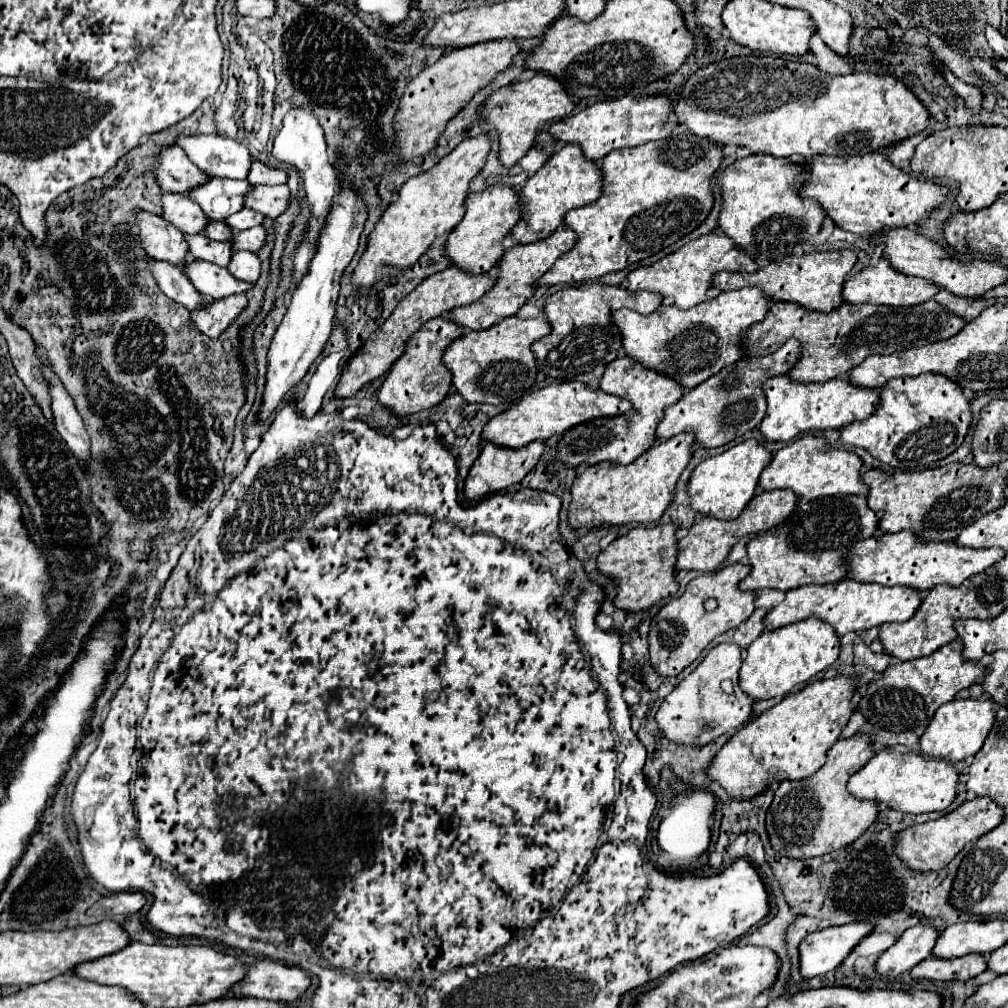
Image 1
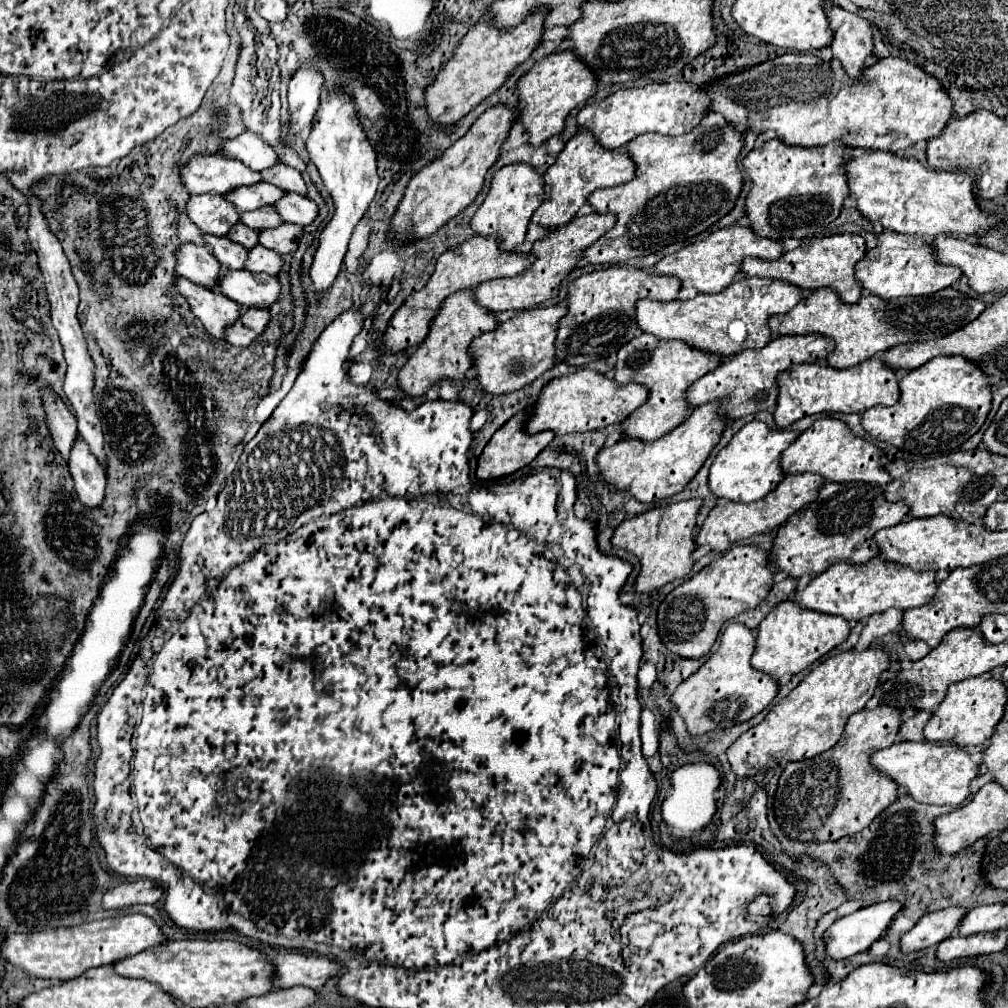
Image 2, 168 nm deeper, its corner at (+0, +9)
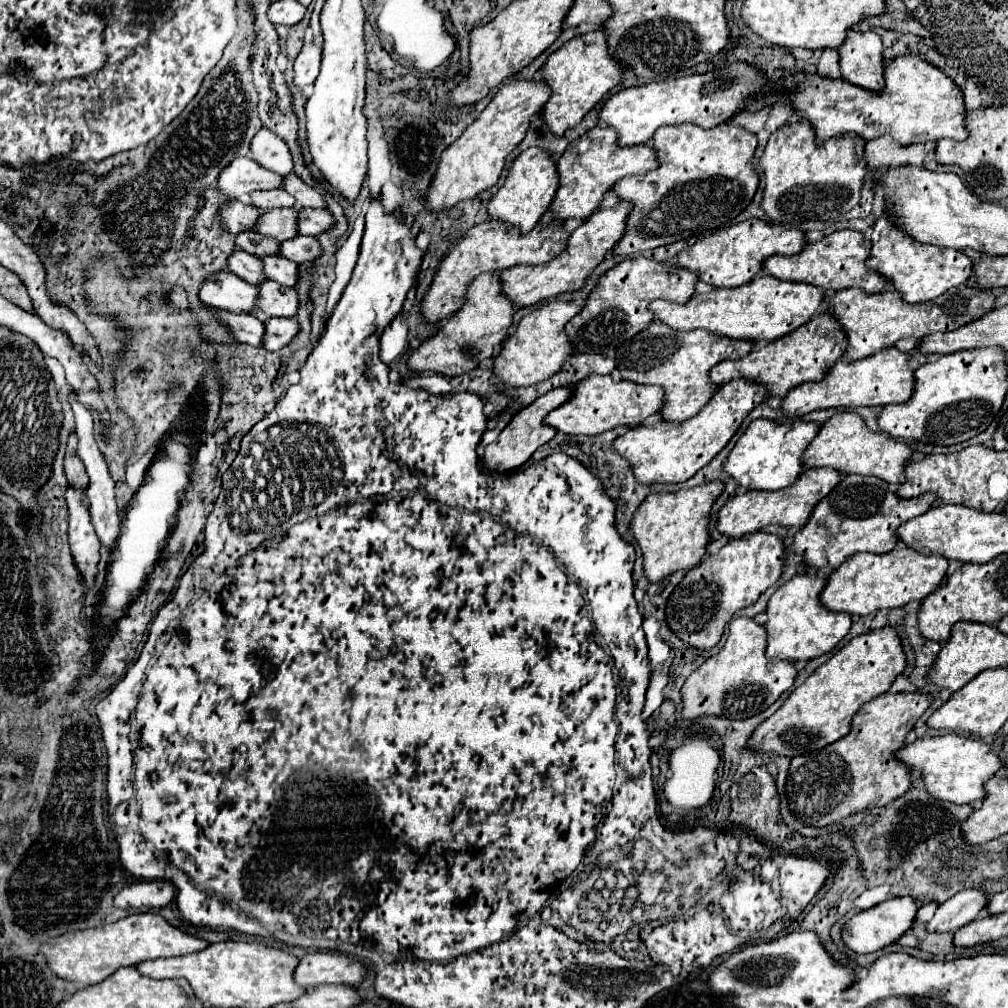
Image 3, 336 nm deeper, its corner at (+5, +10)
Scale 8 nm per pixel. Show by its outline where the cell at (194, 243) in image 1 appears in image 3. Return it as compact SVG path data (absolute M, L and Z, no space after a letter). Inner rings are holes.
M234 249L234 253L230 255L228 271L242 277L244 281L252 285L260 285L262 281L266 281L266 275L262 273L262 261L240 249Z

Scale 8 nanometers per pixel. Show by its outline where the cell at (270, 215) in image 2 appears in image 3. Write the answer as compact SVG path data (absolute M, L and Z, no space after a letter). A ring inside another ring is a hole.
M270 209L264 211L254 223L254 231L274 237L278 241L294 237L296 231L296 209Z

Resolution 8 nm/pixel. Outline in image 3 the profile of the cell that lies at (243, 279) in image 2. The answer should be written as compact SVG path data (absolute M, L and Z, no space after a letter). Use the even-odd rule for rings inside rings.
M266 281L258 287L258 305L256 315L260 319L270 317L294 317L298 309L298 295L292 287L278 285L276 281Z

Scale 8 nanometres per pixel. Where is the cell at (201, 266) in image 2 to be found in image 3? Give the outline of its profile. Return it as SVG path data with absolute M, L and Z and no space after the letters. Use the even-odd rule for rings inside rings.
M216 271L208 275L198 291L198 297L206 305L230 311L246 311L246 313L254 309L256 295L258 295L256 285L250 285L228 271Z

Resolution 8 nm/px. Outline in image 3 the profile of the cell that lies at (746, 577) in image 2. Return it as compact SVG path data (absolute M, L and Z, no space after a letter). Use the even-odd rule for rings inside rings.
M752 533L728 541L716 555L708 555L674 587L666 603L666 625L688 647L710 651L724 635L724 627L738 609L752 605L782 573L782 539L770 533Z

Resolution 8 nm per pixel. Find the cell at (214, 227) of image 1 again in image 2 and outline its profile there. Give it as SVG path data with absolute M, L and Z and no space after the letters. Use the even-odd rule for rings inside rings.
M243 224L235 226L235 230L231 230L231 234L227 238L241 244L241 246L245 246L247 250L251 250L251 248L255 248L259 244L259 234L255 230L243 226Z

